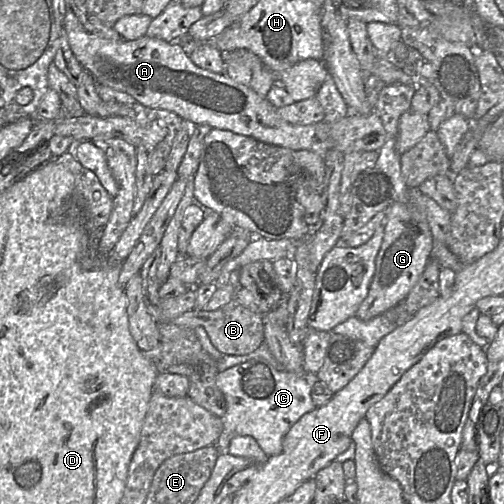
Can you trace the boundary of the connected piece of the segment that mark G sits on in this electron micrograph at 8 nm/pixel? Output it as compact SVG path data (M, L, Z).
M395 202L385 212L384 235L367 297L355 317L368 321L401 303L432 261L433 236L426 215L408 202Z

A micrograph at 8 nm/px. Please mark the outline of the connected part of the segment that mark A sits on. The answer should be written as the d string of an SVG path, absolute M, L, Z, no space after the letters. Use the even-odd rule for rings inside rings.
M69 7L63 17L62 27L66 33L70 48L83 70L88 72L96 85L105 85L131 95L146 107L164 109L177 114L182 120L189 120L199 125L228 130L236 134L254 138L263 143L283 146L291 150L307 150L323 156L330 149L337 149L342 154L355 151L379 151L391 138L383 127L376 113L346 115L335 123L318 122L310 125L294 125L285 121L265 96L259 95L252 88L238 83L227 74L210 72L196 66L178 43L148 37L146 35L135 41L106 39L86 30Z

